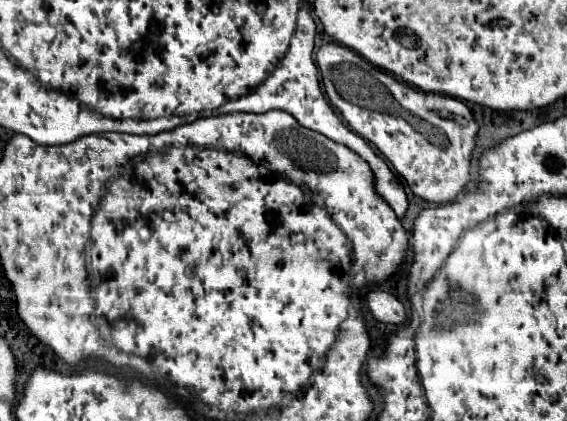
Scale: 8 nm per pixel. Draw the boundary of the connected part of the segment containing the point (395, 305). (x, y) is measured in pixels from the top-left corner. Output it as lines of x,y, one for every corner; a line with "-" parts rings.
370,290
366,294
366,308
376,320
384,324
400,326
406,322
406,308
384,290

